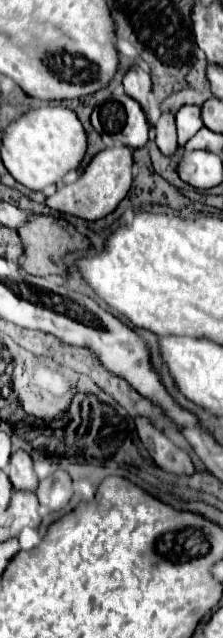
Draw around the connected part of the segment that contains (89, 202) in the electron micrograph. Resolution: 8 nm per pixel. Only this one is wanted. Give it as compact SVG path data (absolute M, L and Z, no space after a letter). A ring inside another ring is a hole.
M111 147L93 157L85 173L71 185L61 187L55 195L47 197L47 207L55 209L59 213L69 213L79 219L87 221L97 221L103 219L105 215L113 213L121 199L127 195L131 187L131 165L133 165L133 155L127 147Z

